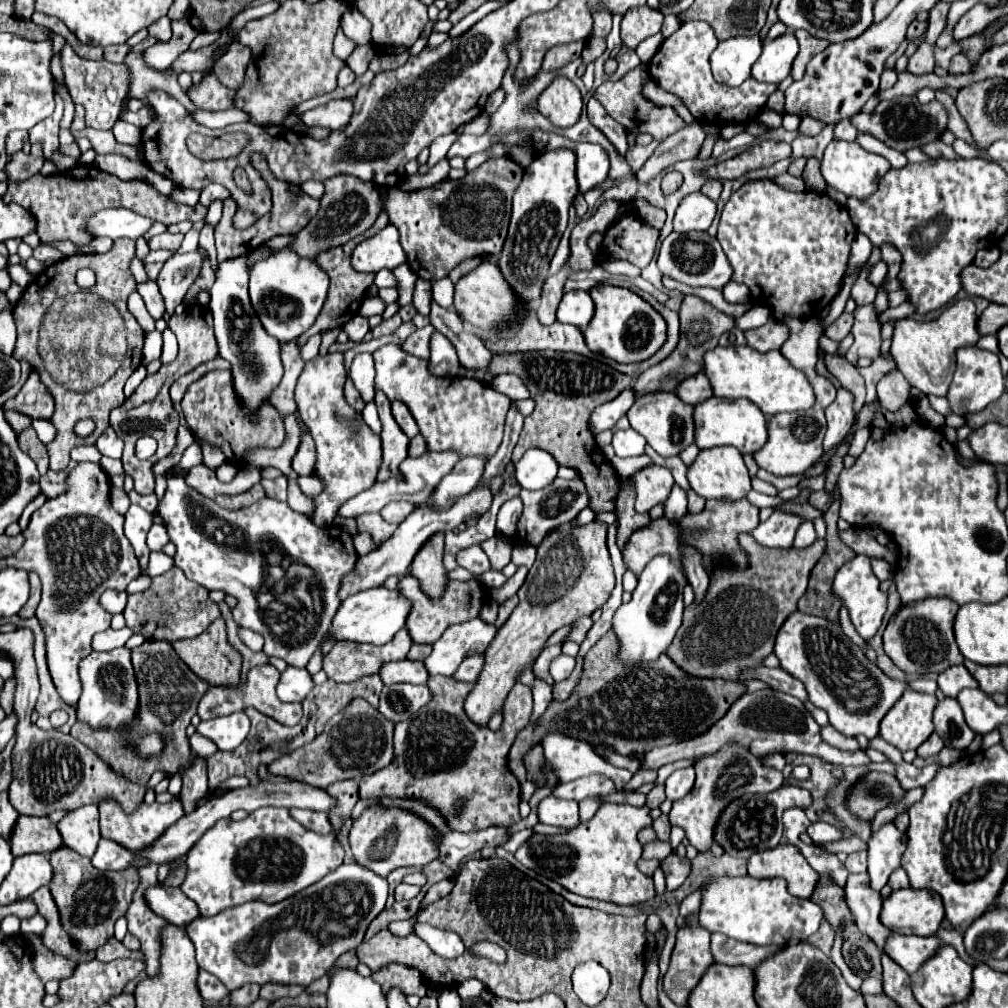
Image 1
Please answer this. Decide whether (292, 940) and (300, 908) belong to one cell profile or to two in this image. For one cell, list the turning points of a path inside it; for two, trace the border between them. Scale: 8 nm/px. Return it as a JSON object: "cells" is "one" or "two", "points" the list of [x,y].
{"cells":"one","points":[[299,924]]}

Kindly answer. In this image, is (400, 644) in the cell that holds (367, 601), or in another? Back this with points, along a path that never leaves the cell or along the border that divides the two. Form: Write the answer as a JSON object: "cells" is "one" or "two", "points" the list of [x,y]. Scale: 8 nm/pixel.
{"cells":"two","points":[[337,642],[347,640],[356,641],[357,643],[384,645],[391,641],[401,629],[405,628]]}

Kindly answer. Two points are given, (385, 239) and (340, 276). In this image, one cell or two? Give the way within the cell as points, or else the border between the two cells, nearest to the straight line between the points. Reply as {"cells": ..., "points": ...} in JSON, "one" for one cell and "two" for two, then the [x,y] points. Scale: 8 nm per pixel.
{"cells":"two","points":[[376,274],[371,272],[363,273],[353,269],[351,265],[352,251],[357,243],[373,237],[375,233],[379,233],[390,222]]}

